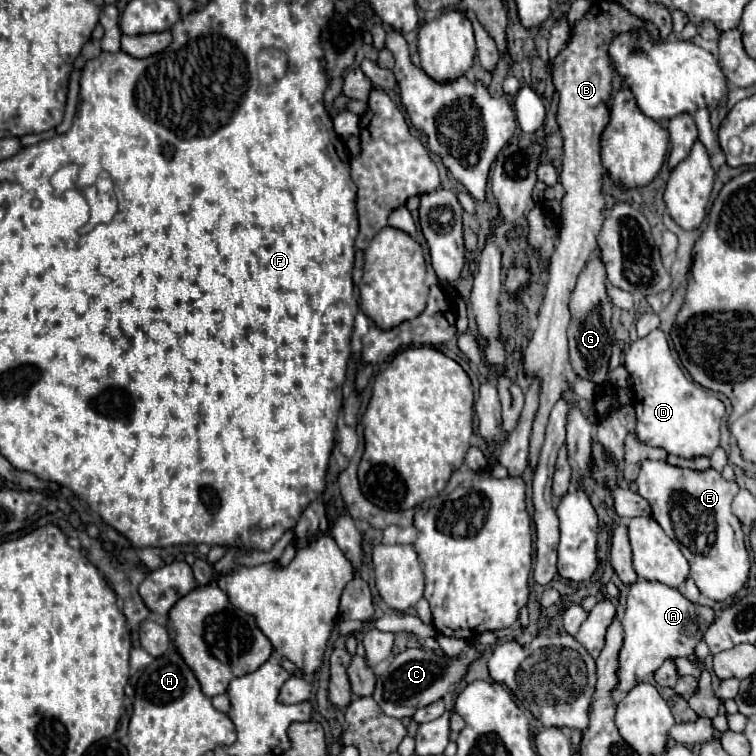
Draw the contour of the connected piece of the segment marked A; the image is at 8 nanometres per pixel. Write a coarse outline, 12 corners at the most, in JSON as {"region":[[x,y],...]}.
{"region":[[661,582],[631,584],[617,688],[693,660],[715,620]]}

